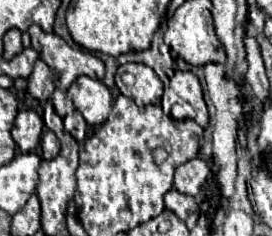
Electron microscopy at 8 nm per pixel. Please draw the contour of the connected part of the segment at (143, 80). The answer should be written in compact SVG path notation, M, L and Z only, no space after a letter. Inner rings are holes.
M142 63L120 65L116 71L116 87L122 91L122 95L132 97L138 107L158 105L162 99L162 91L164 91L160 77L150 67L142 65ZM122 73L132 73L136 77L136 83L132 87L126 87L120 79Z

